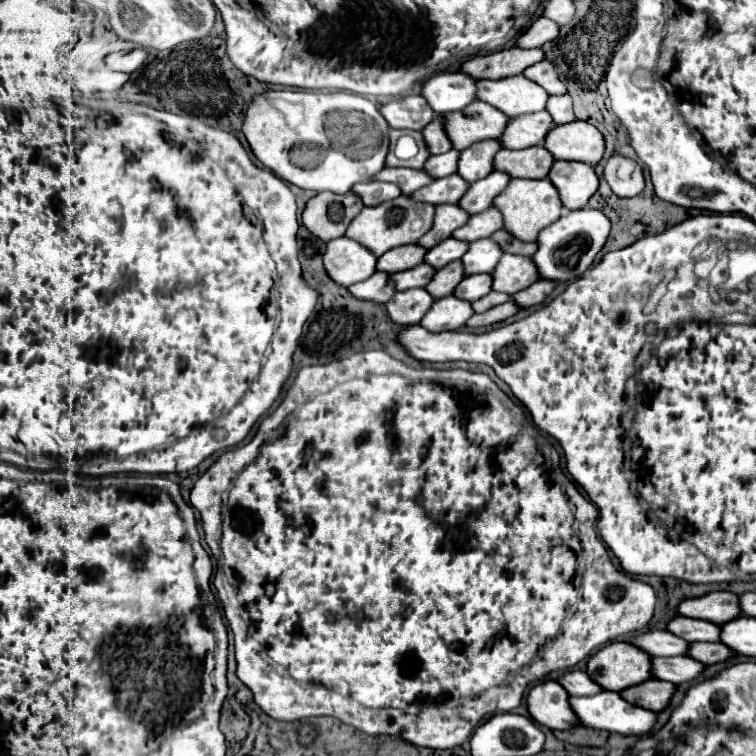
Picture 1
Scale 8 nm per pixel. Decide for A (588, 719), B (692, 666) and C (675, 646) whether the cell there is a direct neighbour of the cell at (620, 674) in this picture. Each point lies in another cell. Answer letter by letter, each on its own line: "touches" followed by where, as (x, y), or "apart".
A: touches (610, 690)
B: touches (650, 668)
C: touches (640, 649)

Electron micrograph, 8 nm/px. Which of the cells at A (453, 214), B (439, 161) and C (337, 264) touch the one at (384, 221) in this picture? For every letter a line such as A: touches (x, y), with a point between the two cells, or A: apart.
A: touches (429, 228)
B: apart
C: touches (362, 245)

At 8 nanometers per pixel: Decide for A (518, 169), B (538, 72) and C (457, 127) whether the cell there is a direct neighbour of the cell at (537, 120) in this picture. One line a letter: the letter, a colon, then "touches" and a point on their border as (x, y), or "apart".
A: touches (522, 148)
B: apart
C: touches (504, 129)

